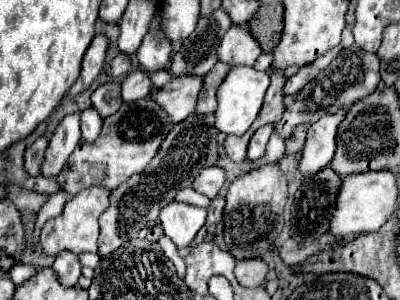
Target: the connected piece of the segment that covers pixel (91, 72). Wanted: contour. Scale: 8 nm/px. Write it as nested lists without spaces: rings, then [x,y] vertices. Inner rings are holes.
[[[97,33],[83,57],[83,65],[81,65],[81,75],[77,79],[77,83],[71,87],[71,95],[77,95],[79,91],[87,89],[95,79],[97,75],[101,73],[103,69],[103,63],[105,63],[105,57],[107,57],[107,47],[109,47],[109,39],[103,35],[103,33]]]

